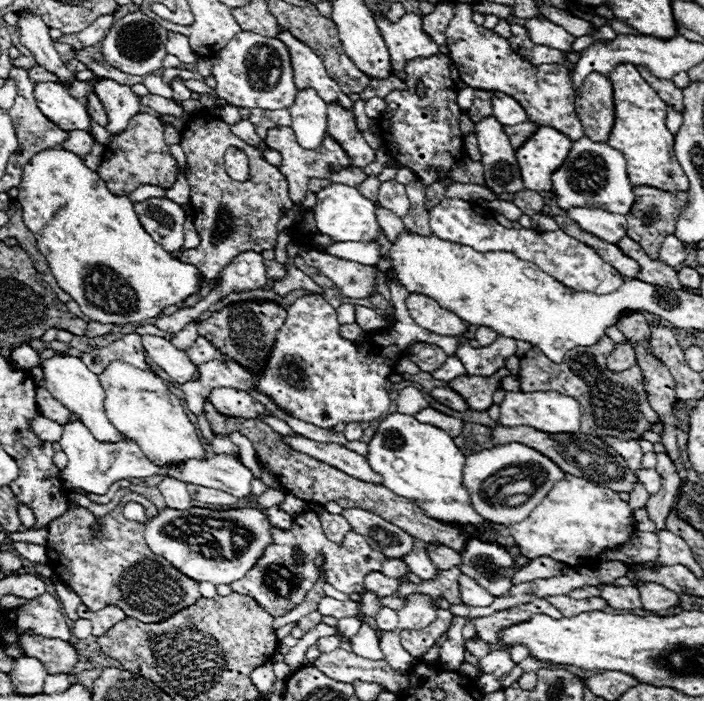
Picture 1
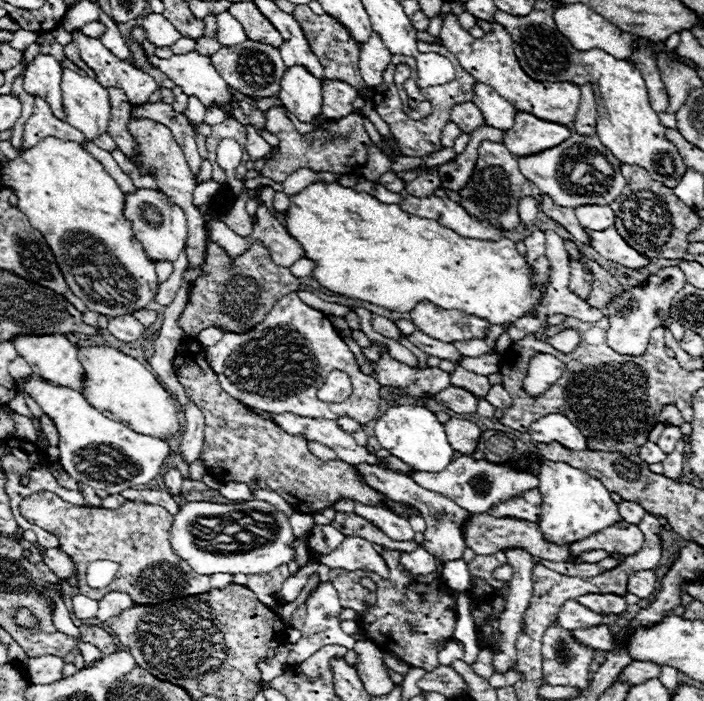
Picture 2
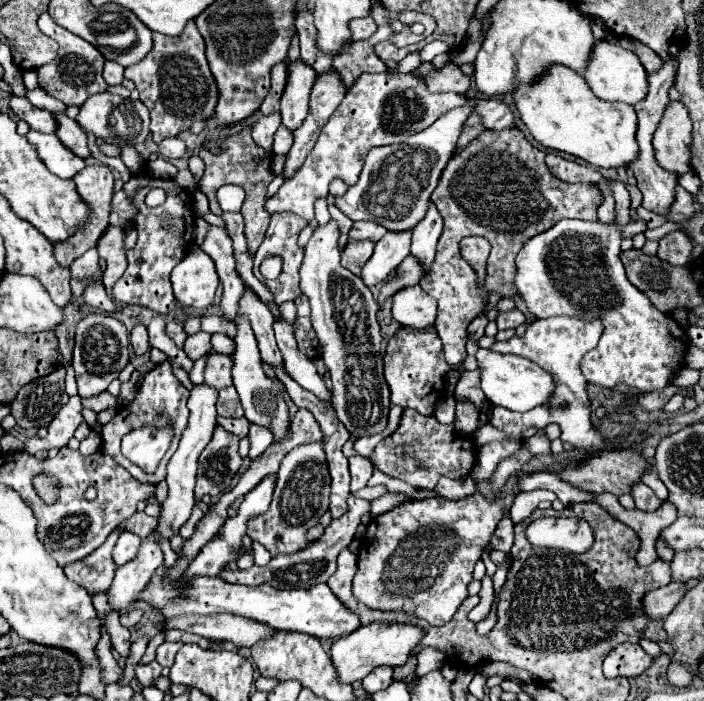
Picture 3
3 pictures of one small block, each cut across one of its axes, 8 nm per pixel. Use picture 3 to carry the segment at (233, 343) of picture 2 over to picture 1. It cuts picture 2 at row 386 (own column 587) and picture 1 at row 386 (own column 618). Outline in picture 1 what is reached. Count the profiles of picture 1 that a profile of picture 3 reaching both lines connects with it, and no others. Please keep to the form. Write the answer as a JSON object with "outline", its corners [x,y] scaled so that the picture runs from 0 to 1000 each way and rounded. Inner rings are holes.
{"outline":[[[554,402],[557,431],[563,439],[563,465],[551,471],[540,471],[526,476],[526,485],[517,488],[499,488],[483,479],[483,462],[477,456],[477,442],[455,422],[440,419],[423,425],[412,439],[406,459],[401,462],[398,474],[392,476],[389,499],[378,516],[378,528],[366,542],[358,539],[341,519],[330,514],[318,514],[315,505],[287,522],[281,522],[281,539],[259,548],[261,571],[270,588],[284,591],[290,585],[290,571],[304,553],[361,553],[375,565],[384,565],[395,579],[409,582],[412,591],[423,599],[440,602],[455,611],[474,611],[480,602],[526,602],[540,596],[551,579],[554,568],[545,556],[551,536],[560,531],[565,514],[577,508],[580,496],[588,488],[605,488],[625,494],[636,508],[648,502],[651,488],[665,488],[653,479],[625,479],[597,468],[577,442],[580,414],[565,402]],[[443,448],[460,451],[460,462],[443,462]]]}

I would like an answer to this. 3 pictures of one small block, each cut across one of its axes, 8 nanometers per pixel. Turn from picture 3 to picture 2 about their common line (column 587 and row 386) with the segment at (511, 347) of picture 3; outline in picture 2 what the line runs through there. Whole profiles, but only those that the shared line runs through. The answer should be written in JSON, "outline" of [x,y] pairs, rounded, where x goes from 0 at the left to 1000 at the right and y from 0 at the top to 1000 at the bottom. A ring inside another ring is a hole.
{"outline":[[[531,488],[523,496],[514,496],[520,516],[531,516],[528,539],[540,542],[540,551],[557,551],[563,559],[577,565],[616,565],[619,559],[639,551],[639,534],[625,525],[602,525],[591,528],[580,519],[560,514],[551,505],[551,494],[543,488]],[[474,528],[463,536],[463,545],[452,553],[452,568],[460,573],[483,573],[500,562],[500,545],[491,531]]]}

